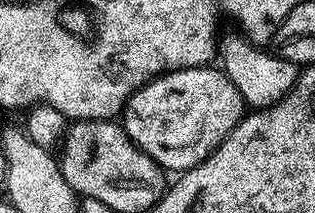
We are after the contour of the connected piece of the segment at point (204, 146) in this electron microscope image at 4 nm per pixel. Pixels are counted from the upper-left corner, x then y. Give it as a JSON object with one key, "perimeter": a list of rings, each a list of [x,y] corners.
{"perimeter":[[[213,65],[193,66],[187,70],[173,70],[170,74],[158,77],[134,93],[126,101],[120,115],[120,125],[127,136],[143,150],[163,171],[181,172],[191,170],[196,164],[210,157],[218,145],[236,128],[238,121],[247,113],[246,101],[240,96],[236,84],[221,69]]]}

